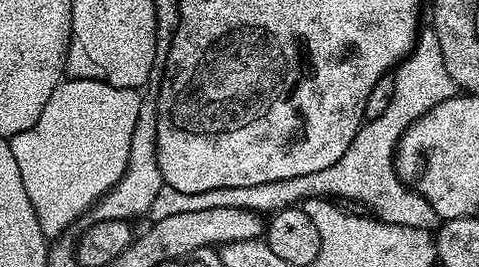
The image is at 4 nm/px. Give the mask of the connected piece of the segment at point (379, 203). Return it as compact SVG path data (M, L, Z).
M432 27L419 30L413 50L402 60L400 69L393 73L393 77L394 94L388 108L376 120L363 122L349 145L331 164L300 175L253 183L215 185L203 189L183 189L174 184L162 183L158 186L153 206L148 212L149 220L154 222L185 210L201 210L214 204L226 203L260 205L271 213L277 213L308 199L333 199L342 196L363 202L367 210L390 222L413 224L433 230L440 217L423 197L416 195L400 181L392 165L392 149L399 132L420 113L437 104L440 99L454 95L458 89L454 78L443 65L440 41Z

